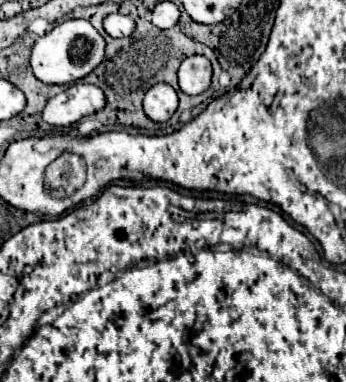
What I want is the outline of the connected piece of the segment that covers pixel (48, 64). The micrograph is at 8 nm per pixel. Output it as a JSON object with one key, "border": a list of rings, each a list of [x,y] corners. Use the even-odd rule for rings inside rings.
{"border":[[[68,19],[60,25],[56,25],[50,33],[42,35],[36,41],[36,45],[32,49],[30,65],[32,65],[36,79],[40,79],[42,83],[50,83],[50,85],[74,83],[78,79],[84,79],[86,75],[90,75],[100,65],[100,61],[104,61],[104,49],[106,49],[106,41],[92,27],[90,21]]]}

